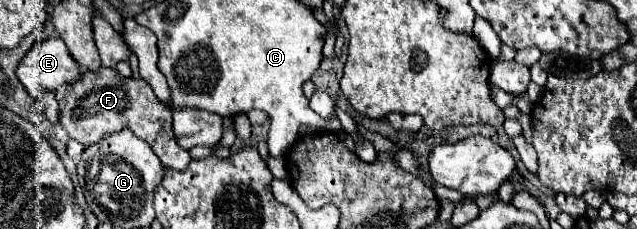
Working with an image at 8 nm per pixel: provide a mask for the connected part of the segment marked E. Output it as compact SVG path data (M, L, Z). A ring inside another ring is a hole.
M51 37L35 43L17 69L19 81L33 97L39 95L37 85L41 89L55 91L61 85L77 81L79 75L81 67L69 55L69 49L61 37Z

